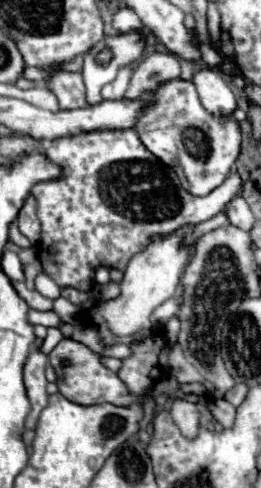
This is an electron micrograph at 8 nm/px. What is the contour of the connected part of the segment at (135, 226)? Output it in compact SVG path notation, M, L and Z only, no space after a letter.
M132 128L132 130L102 130L102 132L100 132L100 130L94 130L94 132L80 132L80 134L74 134L74 136L62 136L62 138L56 138L56 140L50 144L50 148L46 150L46 154L48 154L56 164L60 164L60 166L64 168L64 182L42 182L42 184L36 184L36 186L32 188L32 196L34 196L36 202L38 202L38 220L40 220L40 224L42 224L42 242L36 246L36 252L38 252L38 258L40 258L40 262L42 262L44 272L46 272L58 286L72 286L72 288L78 288L78 290L90 290L90 288L92 288L94 268L98 268L98 266L118 268L118 270L124 272L126 266L128 266L128 262L130 262L130 258L132 258L134 254L138 254L140 250L144 250L152 236L156 236L156 234L170 234L170 232L174 232L178 226L200 224L200 222L206 222L206 220L214 218L218 212L224 210L224 206L226 206L226 204L240 192L240 188L242 188L242 178L240 178L240 174L238 174L238 172L232 172L216 190L212 190L212 194L200 196L200 198L188 194L188 192L180 186L176 174L174 174L170 168L162 168L162 162L140 142L140 138L138 138L138 134L136 134L134 128Z

